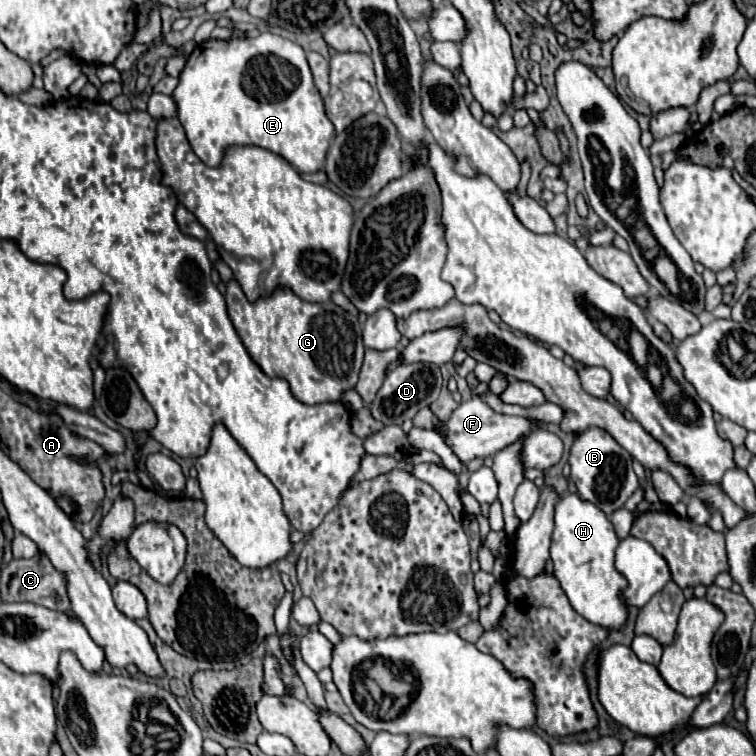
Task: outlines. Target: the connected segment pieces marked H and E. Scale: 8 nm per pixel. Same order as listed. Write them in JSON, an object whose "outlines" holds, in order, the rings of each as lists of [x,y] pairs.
{"outlines":[[[[562,494],[560,500],[556,502],[554,508],[554,534],[552,534],[552,546],[550,546],[550,556],[554,562],[554,576],[558,578],[564,594],[568,596],[572,608],[584,616],[588,622],[598,624],[602,628],[622,628],[626,622],[626,606],[620,600],[620,590],[626,588],[626,578],[616,570],[614,566],[614,552],[618,546],[618,538],[614,534],[612,522],[606,518],[606,514],[596,508],[590,502],[580,502],[576,494]]],[[[264,32],[258,38],[206,40],[194,48],[180,74],[180,82],[172,94],[178,106],[178,120],[186,130],[186,138],[194,154],[206,166],[218,166],[226,146],[252,144],[266,148],[288,160],[298,172],[318,172],[324,166],[334,126],[324,112],[324,102],[312,82],[306,52],[276,34]]]]}

